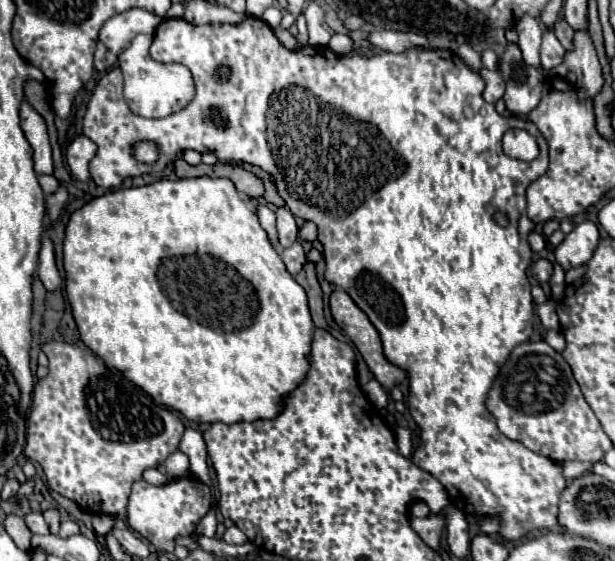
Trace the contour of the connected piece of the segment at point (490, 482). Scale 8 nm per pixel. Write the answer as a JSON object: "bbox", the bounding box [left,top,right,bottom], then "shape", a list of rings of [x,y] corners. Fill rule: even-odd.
{"bbox":[82,16,566,542],"shape":[[[246,16],[238,24],[204,24],[196,26],[190,24],[182,18],[168,18],[164,20],[156,32],[154,32],[154,42],[152,42],[152,58],[162,63],[180,63],[184,64],[194,78],[196,94],[188,102],[188,106],[180,112],[174,112],[172,116],[150,120],[142,118],[130,112],[124,96],[122,96],[122,72],[120,68],[112,68],[106,72],[100,82],[96,84],[92,98],[88,102],[88,110],[82,120],[82,130],[84,136],[94,140],[97,145],[97,152],[90,162],[90,174],[92,180],[102,186],[102,188],[118,188],[128,176],[140,176],[148,172],[160,172],[160,164],[166,166],[174,162],[184,150],[196,150],[196,152],[214,152],[218,160],[230,162],[248,162],[254,166],[264,168],[276,178],[276,188],[278,194],[284,198],[286,206],[292,210],[294,216],[312,220],[318,226],[318,240],[324,246],[324,260],[326,260],[326,280],[334,286],[340,286],[350,294],[350,298],[356,302],[356,306],[368,316],[368,320],[374,324],[382,338],[384,346],[384,356],[390,364],[396,364],[398,368],[408,372],[410,380],[410,398],[408,398],[408,410],[414,418],[414,422],[420,428],[420,443],[412,453],[412,461],[416,466],[424,468],[430,472],[440,484],[446,488],[450,504],[462,510],[464,514],[472,516],[492,516],[500,522],[500,536],[504,542],[518,540],[526,536],[532,530],[538,528],[554,528],[556,526],[556,500],[562,492],[562,484],[566,482],[562,474],[562,464],[552,462],[550,458],[536,454],[528,450],[524,444],[506,438],[498,426],[492,414],[486,408],[486,398],[488,390],[500,372],[500,366],[508,360],[510,352],[526,342],[532,336],[534,330],[534,304],[530,296],[530,282],[526,276],[528,264],[532,262],[532,250],[526,242],[526,238],[520,236],[518,232],[518,218],[526,212],[526,188],[532,180],[536,180],[540,174],[548,170],[548,144],[540,130],[532,122],[520,120],[520,118],[506,118],[500,116],[494,108],[494,104],[486,102],[482,98],[484,92],[484,80],[478,72],[472,72],[458,54],[450,50],[420,50],[420,48],[410,48],[408,52],[402,54],[392,54],[384,52],[380,56],[364,58],[364,56],[334,56],[326,46],[306,46],[300,50],[288,50],[280,44],[272,28],[254,16]],[[218,68],[226,68],[232,72],[232,78],[226,82],[218,78]],[[510,128],[524,128],[528,134],[532,134],[540,146],[540,156],[532,162],[524,160],[514,160],[502,152],[500,140],[504,136],[504,130]],[[138,140],[152,140],[160,144],[162,154],[160,160],[150,164],[140,164],[132,156],[132,144]],[[502,212],[508,218],[508,226],[500,226],[494,220],[494,214]]]}

